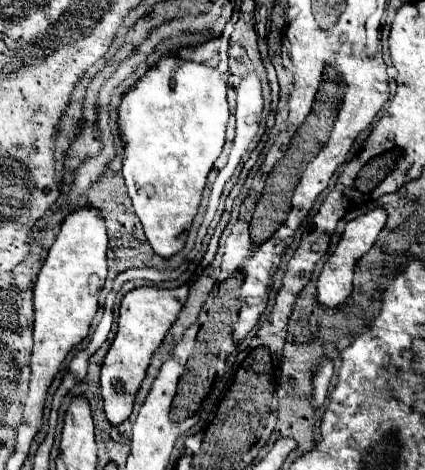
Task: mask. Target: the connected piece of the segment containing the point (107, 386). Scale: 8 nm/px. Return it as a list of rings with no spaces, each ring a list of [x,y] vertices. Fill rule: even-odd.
[[[138,287],[122,299],[118,331],[116,331],[112,347],[102,363],[102,381],[100,381],[104,413],[112,425],[120,425],[130,417],[136,391],[142,385],[142,379],[150,365],[152,353],[158,349],[158,345],[166,337],[168,329],[176,321],[180,309],[186,303],[186,297],[188,297],[188,291]]]

